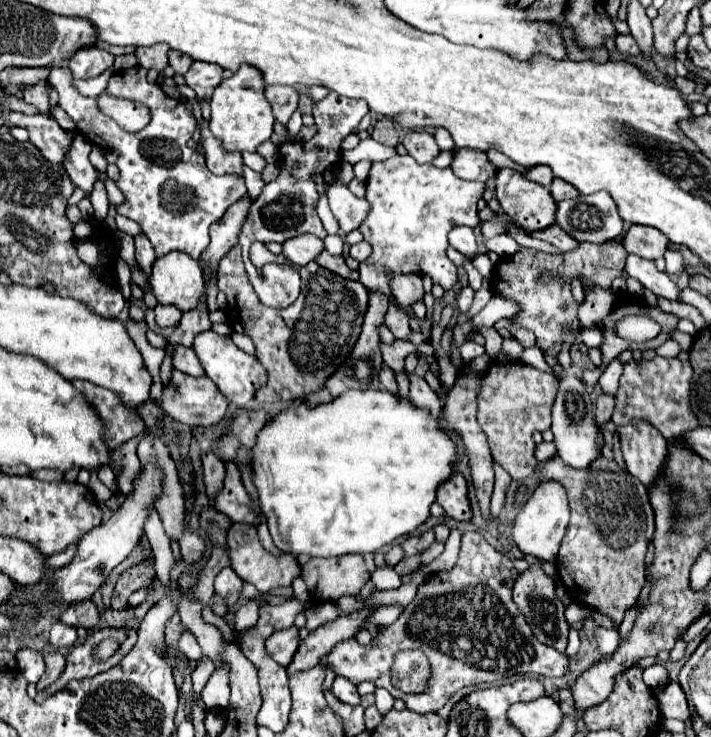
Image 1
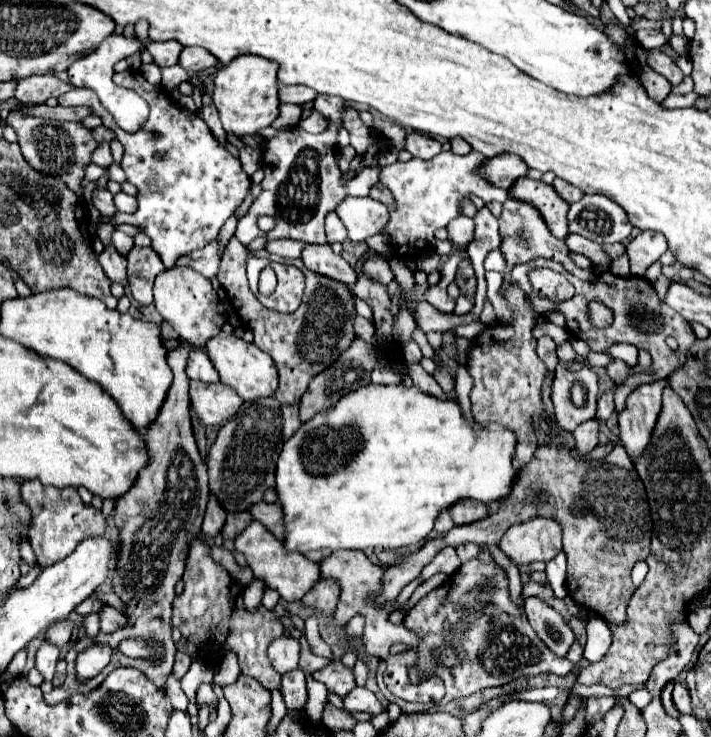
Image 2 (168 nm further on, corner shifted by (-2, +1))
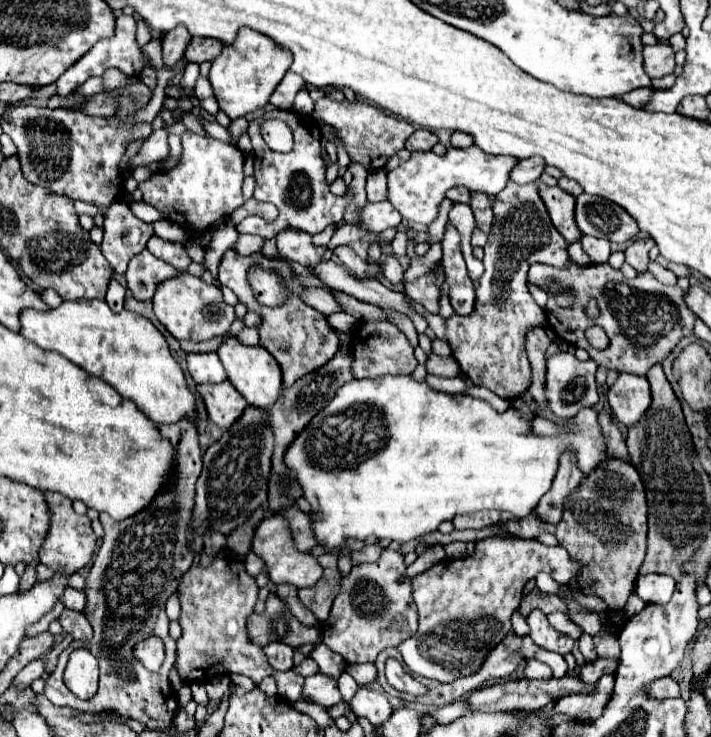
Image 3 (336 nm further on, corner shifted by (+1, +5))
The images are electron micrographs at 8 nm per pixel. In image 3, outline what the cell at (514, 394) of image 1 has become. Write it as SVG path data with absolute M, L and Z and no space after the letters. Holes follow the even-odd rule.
M508 182L508 186L496 196L494 200L494 224L492 232L488 234L488 242L484 246L484 274L474 282L476 290L476 302L472 314L464 318L448 318L446 320L446 338L452 348L452 356L460 364L462 372L476 384L484 386L498 396L510 400L512 396L520 396L530 388L530 362L524 350L526 334L534 326L546 326L546 314L544 310L534 302L526 288L526 272L530 264L542 262L542 264L552 264L556 268L564 268L570 258L568 258L568 244L560 236L560 232L554 228L546 206L538 194L538 184L516 184Z

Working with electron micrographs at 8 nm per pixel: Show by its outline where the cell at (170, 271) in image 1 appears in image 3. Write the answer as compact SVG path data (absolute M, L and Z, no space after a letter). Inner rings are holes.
M180 274L176 278L164 280L152 298L154 314L158 322L176 338L176 340L192 340L204 342L214 336L224 336L230 330L230 324L236 320L234 306L226 306L222 298L222 290L216 286L204 284L200 278L192 274Z

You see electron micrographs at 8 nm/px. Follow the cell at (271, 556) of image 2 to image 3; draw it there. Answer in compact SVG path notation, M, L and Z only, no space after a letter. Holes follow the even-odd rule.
M274 514L274 516L268 516L262 520L262 524L256 528L252 550L258 556L262 556L262 560L266 562L274 584L288 582L288 584L294 584L296 588L308 588L308 586L314 586L322 578L322 566L318 564L318 560L312 554L304 554L304 552L296 550L292 534L290 534L290 526L288 526L286 518L282 518L282 516Z

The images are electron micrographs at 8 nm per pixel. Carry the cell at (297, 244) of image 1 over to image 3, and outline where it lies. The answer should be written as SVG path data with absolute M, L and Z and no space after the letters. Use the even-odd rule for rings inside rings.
M240 234L238 240L236 240L236 244L232 246L232 250L236 250L236 252L242 254L242 256L248 256L248 254L258 252L262 246L264 246L264 238L260 238L260 236L244 236L244 234Z

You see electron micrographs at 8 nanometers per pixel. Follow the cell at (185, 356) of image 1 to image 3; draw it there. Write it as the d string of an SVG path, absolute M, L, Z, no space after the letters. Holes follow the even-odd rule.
M216 352L188 354L188 372L196 384L220 384L226 380L226 370Z

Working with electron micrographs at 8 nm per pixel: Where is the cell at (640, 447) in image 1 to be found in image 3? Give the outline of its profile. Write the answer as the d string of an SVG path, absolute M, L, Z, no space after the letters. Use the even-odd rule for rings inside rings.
M620 374L608 390L608 404L618 422L632 426L650 406L650 386L644 376Z

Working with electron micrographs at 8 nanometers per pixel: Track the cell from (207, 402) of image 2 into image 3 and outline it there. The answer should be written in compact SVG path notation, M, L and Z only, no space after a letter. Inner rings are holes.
M228 380L222 384L200 384L198 392L204 398L208 418L220 428L230 428L248 406L242 394L238 394L238 390Z

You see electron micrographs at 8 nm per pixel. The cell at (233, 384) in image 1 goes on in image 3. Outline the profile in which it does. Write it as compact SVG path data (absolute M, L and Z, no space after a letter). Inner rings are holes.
M228 338L218 348L218 356L220 356L220 362L224 364L224 368L228 372L228 380L238 388L238 392L246 398L246 402L250 406L270 408L278 400L280 390L282 390L282 372L280 372L278 362L274 360L274 356L266 348L244 346L236 338Z

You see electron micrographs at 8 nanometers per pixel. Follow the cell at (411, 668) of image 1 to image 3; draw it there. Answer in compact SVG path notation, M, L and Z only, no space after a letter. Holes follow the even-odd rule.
M384 548L376 562L358 564L342 578L342 588L334 600L330 618L322 624L322 644L338 652L348 664L376 662L376 656L382 650L404 642L416 628L418 612L412 600L404 556L392 548Z

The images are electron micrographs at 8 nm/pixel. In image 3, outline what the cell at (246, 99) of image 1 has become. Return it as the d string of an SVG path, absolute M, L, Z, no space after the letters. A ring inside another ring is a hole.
M246 26L238 30L236 40L230 46L222 48L220 56L212 60L212 68L210 68L210 82L214 86L214 94L218 98L220 110L224 110L234 120L266 106L280 78L290 68L290 62L292 62L290 50L278 46L266 34L262 36L260 32L250 30Z

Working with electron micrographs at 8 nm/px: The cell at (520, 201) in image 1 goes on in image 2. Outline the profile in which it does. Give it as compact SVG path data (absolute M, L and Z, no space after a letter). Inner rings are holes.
M525 176L513 184L513 190L509 190L509 196L521 202L527 202L535 210L539 210L555 238L565 238L569 234L567 230L569 204L555 192L553 186Z

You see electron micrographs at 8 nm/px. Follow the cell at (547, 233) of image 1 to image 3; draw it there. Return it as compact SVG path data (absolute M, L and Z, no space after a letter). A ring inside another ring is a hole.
M582 236L582 246L586 254L592 258L592 262L606 262L610 256L610 242L604 238L594 238L594 236Z

